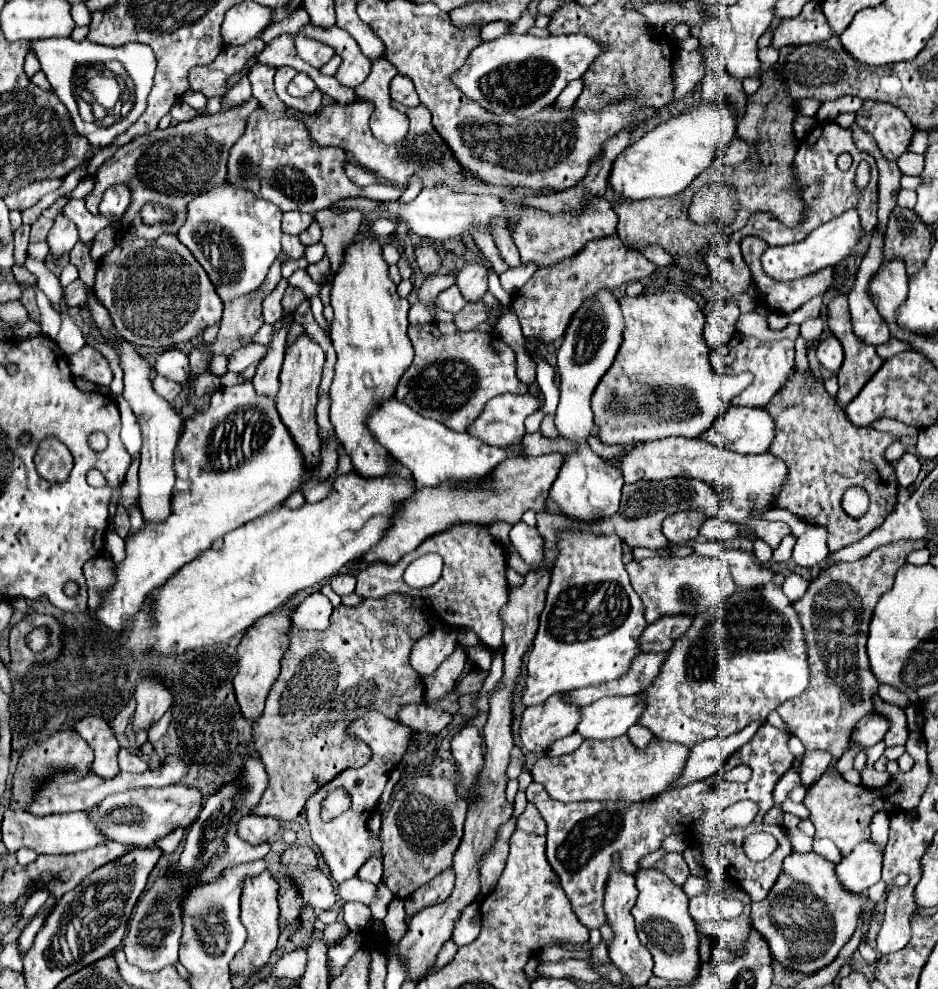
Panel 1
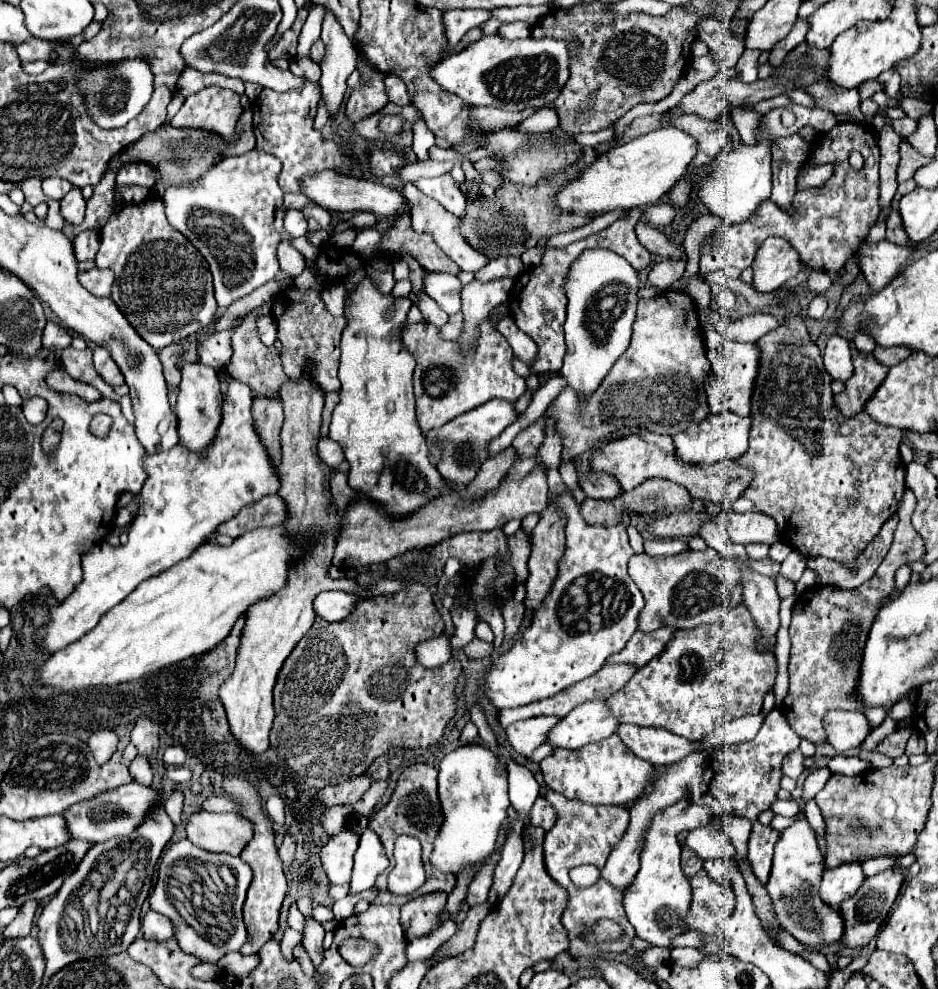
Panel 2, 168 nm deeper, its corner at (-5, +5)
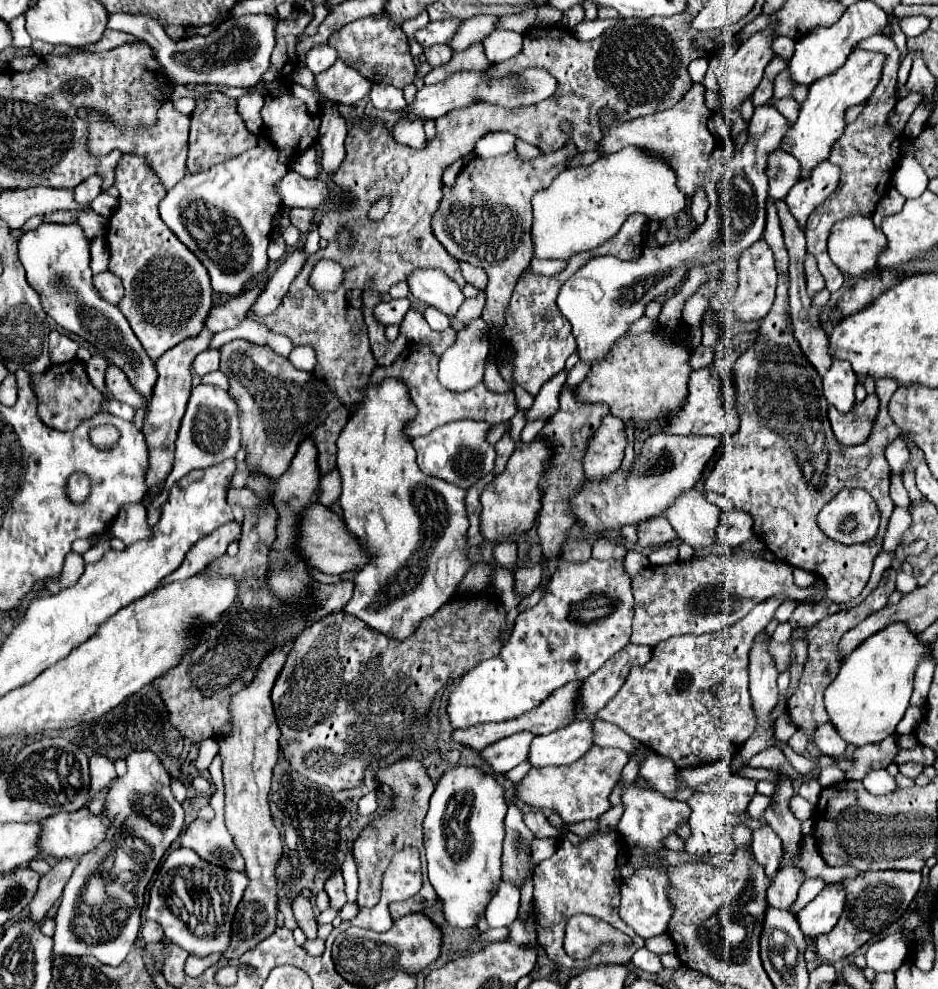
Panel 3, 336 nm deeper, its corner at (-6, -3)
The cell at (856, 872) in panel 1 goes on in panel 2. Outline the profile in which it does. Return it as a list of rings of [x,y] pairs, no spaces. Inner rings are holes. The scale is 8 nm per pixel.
[[[857,861],[839,865],[835,869],[825,869],[821,887],[819,887],[819,899],[829,907],[837,907],[843,899],[849,899],[851,895],[855,895],[863,879],[865,875]]]

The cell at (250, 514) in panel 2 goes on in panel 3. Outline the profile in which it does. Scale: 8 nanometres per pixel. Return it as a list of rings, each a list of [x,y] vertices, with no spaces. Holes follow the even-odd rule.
[[[232,521],[232,523],[224,525],[224,527],[218,527],[214,533],[210,533],[200,543],[196,543],[192,547],[192,551],[188,551],[184,563],[180,565],[180,571],[168,575],[162,581],[162,585],[178,581],[178,579],[188,579],[188,577],[204,571],[210,563],[224,557],[226,547],[232,541],[240,541],[240,535],[242,535],[242,523],[238,523],[238,521]]]

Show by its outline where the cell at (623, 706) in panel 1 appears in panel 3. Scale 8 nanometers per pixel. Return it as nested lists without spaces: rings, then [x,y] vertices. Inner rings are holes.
[[[590,719],[574,721],[560,731],[534,737],[528,761],[532,763],[532,767],[570,765],[584,757],[592,745],[594,745],[592,721]]]

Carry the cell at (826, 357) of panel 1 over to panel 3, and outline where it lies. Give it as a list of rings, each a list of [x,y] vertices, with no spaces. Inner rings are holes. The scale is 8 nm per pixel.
[[[834,359],[828,373],[824,375],[824,395],[840,413],[846,413],[854,405],[854,387],[856,373],[848,361]]]

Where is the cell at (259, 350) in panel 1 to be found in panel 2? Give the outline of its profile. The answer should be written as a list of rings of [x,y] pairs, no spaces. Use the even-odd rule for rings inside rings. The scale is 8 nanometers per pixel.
[[[263,315],[257,319],[257,333],[265,345],[273,345],[277,341],[277,325],[271,315]]]

